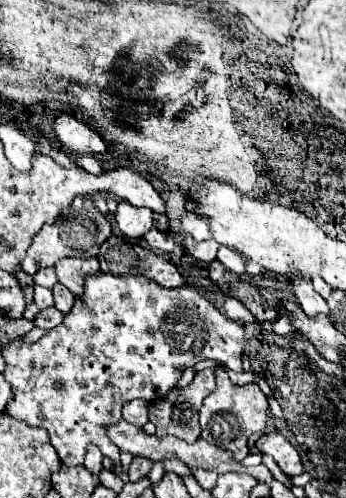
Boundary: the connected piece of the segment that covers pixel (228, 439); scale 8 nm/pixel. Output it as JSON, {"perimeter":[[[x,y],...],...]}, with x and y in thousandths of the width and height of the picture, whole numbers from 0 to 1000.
{"perimeter":[[[624,743],[624,787],[590,803],[578,819],[578,855],[584,855],[584,880],[613,884],[613,892],[630,892],[636,900],[671,904],[676,920],[699,928],[717,916],[717,880],[734,867],[757,867],[775,847],[775,807],[763,787],[740,771],[705,771],[682,775],[659,759],[647,743]]]}

